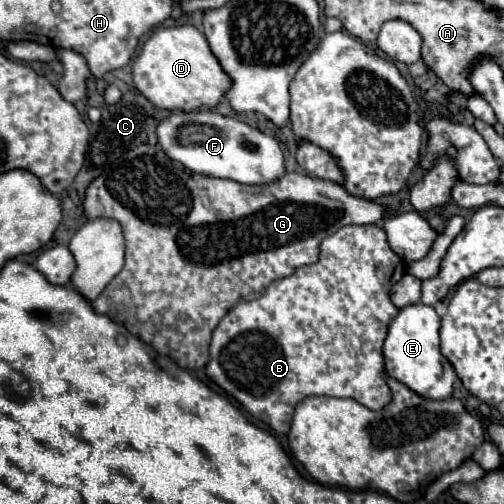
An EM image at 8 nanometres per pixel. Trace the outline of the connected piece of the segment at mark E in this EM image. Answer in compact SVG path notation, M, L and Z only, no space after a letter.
M415 303L415 305L399 309L397 319L393 319L393 323L389 325L389 335L383 345L385 367L389 375L425 399L451 397L455 381L457 381L455 369L443 367L447 359L441 353L439 327L441 327L441 319L435 313L435 309L423 303Z

